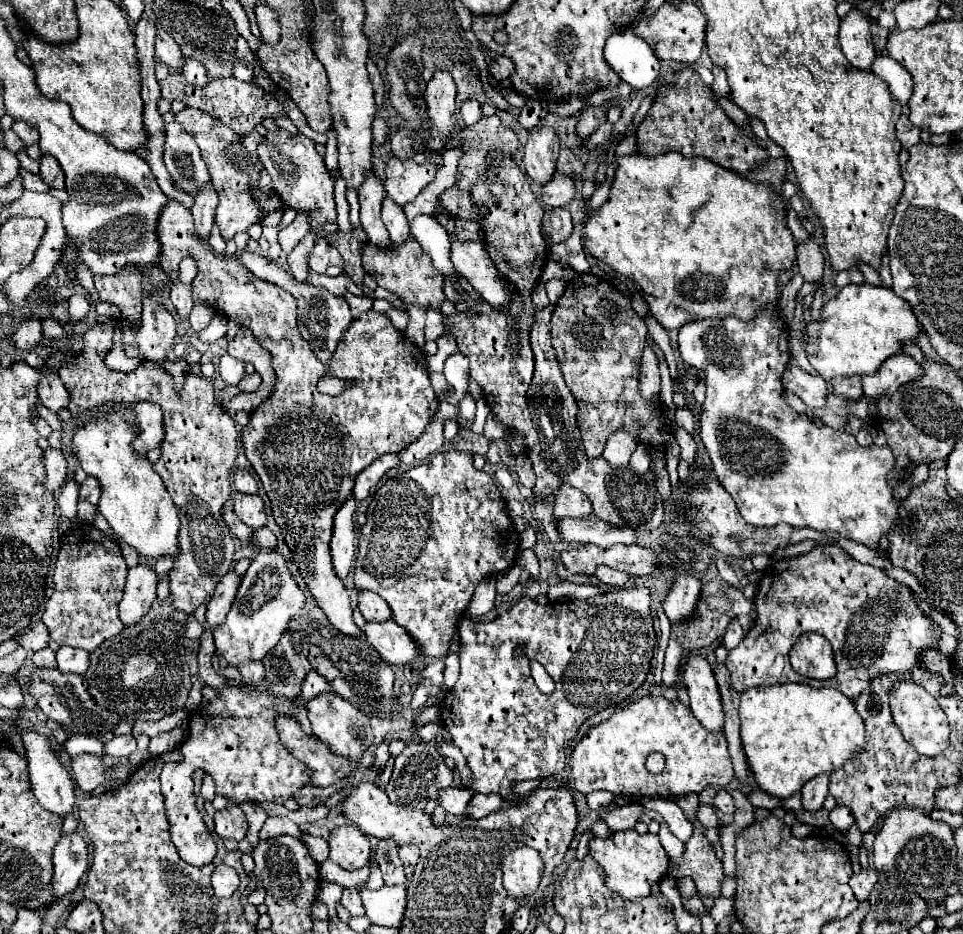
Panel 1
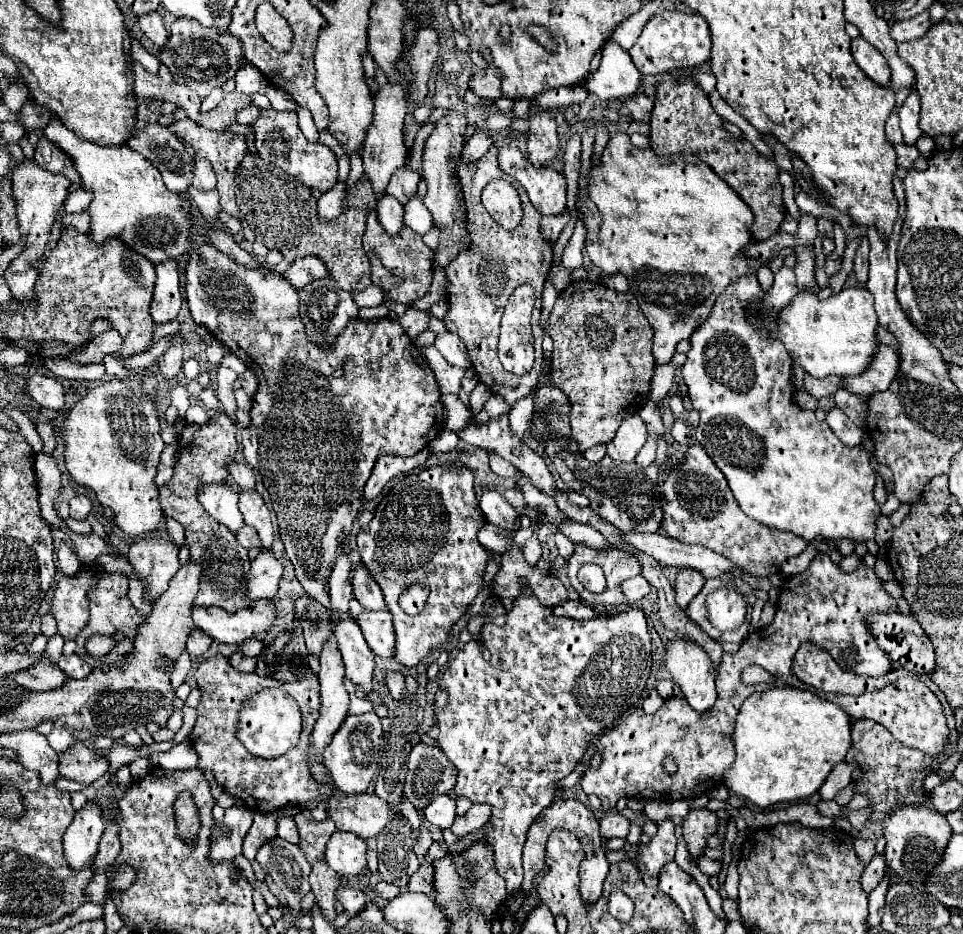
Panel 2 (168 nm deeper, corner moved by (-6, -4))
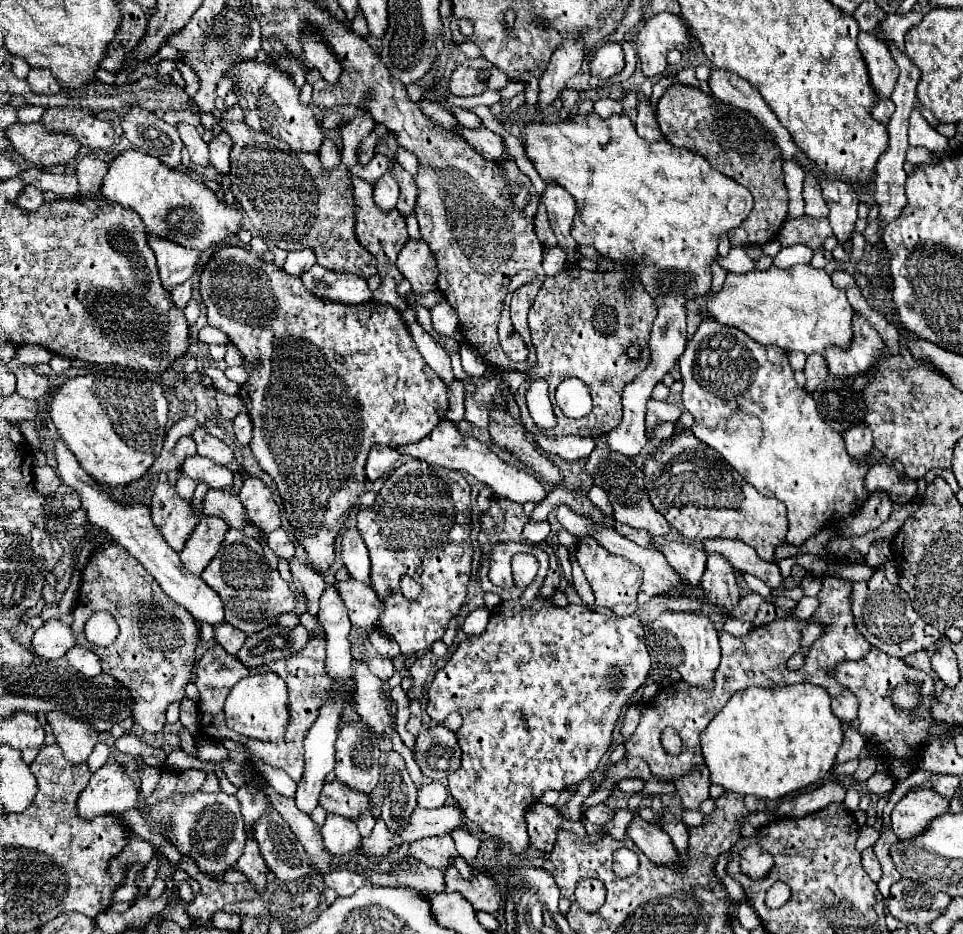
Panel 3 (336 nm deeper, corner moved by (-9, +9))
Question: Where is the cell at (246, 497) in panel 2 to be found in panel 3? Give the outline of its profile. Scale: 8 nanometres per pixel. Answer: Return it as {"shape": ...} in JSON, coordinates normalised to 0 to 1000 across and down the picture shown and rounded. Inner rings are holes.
{"shape":[[[251,506],[251,521],[247,526],[247,532],[255,543],[260,558],[272,566],[274,573],[291,564],[291,545],[282,536],[280,524],[268,511]]]}

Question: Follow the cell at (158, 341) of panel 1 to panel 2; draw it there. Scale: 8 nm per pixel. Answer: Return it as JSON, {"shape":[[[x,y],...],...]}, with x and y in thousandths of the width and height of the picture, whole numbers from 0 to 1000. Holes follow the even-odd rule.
{"shape":[[[173,278],[167,281],[163,287],[163,302],[161,302],[161,315],[157,323],[157,338],[161,347],[171,347],[178,340],[186,336],[188,330],[188,310],[186,310],[186,281]]]}

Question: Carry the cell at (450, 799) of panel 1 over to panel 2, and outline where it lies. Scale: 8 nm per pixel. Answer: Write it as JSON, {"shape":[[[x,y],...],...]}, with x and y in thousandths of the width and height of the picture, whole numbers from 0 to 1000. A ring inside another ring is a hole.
{"shape":[[[460,850],[460,852],[454,852],[441,867],[439,867],[441,876],[456,884],[458,889],[466,887],[472,878],[472,854],[466,852],[466,850]]]}

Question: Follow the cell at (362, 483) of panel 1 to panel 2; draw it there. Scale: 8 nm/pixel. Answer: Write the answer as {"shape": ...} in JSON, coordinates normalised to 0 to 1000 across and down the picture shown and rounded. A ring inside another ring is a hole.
{"shape":[[[439,480],[435,486],[431,486],[427,490],[416,490],[416,488],[406,488],[406,486],[394,488],[387,499],[385,512],[379,518],[379,533],[387,535],[408,510],[412,510],[416,505],[427,505],[431,499],[437,499],[443,490],[445,490],[443,480]]]}

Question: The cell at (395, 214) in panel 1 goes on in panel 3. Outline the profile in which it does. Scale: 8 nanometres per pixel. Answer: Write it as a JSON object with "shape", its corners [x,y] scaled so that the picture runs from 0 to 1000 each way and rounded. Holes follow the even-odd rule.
{"shape":[[[401,185],[390,198],[388,198],[388,217],[397,226],[409,226],[413,217],[413,196],[405,185]]]}

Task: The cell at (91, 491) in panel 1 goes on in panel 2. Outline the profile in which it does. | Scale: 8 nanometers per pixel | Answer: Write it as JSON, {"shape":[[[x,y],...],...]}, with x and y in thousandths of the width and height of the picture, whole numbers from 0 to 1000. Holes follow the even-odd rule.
{"shape":[[[80,529],[72,540],[74,540],[74,555],[78,555],[78,557],[88,557],[97,544],[94,535],[86,529]]]}

